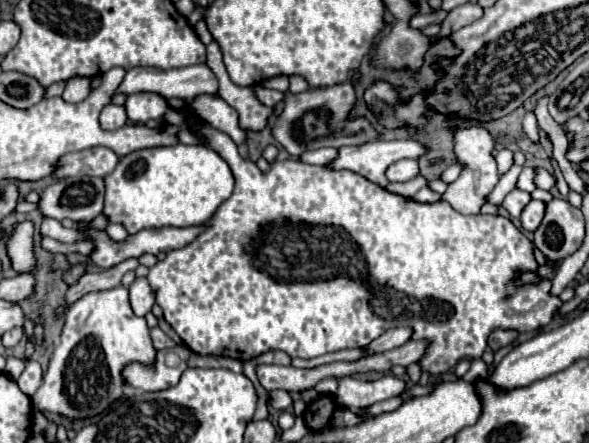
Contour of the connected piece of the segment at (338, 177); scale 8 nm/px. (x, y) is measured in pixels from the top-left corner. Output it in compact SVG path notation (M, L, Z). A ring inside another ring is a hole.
M188 112L186 122L188 122L190 130L208 148L212 148L216 154L220 154L222 160L226 160L226 164L230 166L234 180L236 180L236 188L234 188L232 196L226 202L220 204L220 208L216 210L216 214L208 222L204 222L204 230L184 248L168 252L166 258L162 262L156 262L146 276L152 290L156 292L156 304L164 310L166 322L176 330L176 334L182 338L182 342L196 354L228 356L228 358L236 358L236 360L246 362L246 360L256 358L264 352L282 350L290 358L298 356L298 358L310 360L310 358L316 358L316 356L322 356L322 354L328 354L328 352L336 352L336 350L368 346L372 340L376 340L380 334L384 334L386 330L390 330L394 326L412 326L414 328L412 338L434 340L428 348L428 354L424 356L424 362L420 362L422 370L430 372L432 376L438 376L438 374L452 370L462 358L473 358L470 369L463 379L468 382L475 382L488 376L488 366L481 357L484 348L488 346L488 336L494 330L516 330L520 334L522 332L534 332L538 328L548 326L554 320L554 314L564 304L558 296L554 296L550 292L552 280L538 280L534 284L522 284L522 286L516 284L520 274L536 272L540 266L534 258L532 240L528 240L506 216L498 216L498 214L494 214L494 216L488 216L488 214L464 216L464 214L456 212L448 202L420 204L420 202L414 202L410 198L392 194L392 192L384 190L382 186L370 182L368 178L352 172L352 170L334 170L330 166L312 166L312 164L304 164L302 160L292 160L292 158L284 160L284 162L276 160L276 162L270 164L268 172L262 172L254 162L244 160L238 154L236 144L224 132L216 130L214 126L210 126L208 122L200 120L196 114L190 114L190 112Z

